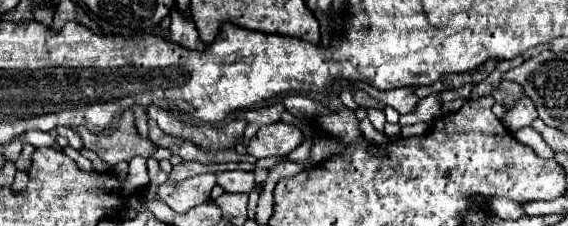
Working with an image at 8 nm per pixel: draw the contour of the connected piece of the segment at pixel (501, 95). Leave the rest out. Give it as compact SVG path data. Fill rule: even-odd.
M505 80L502 81L499 88L493 92L491 95L495 101L503 104L508 111L510 111L517 100L524 95L523 89L519 84Z

